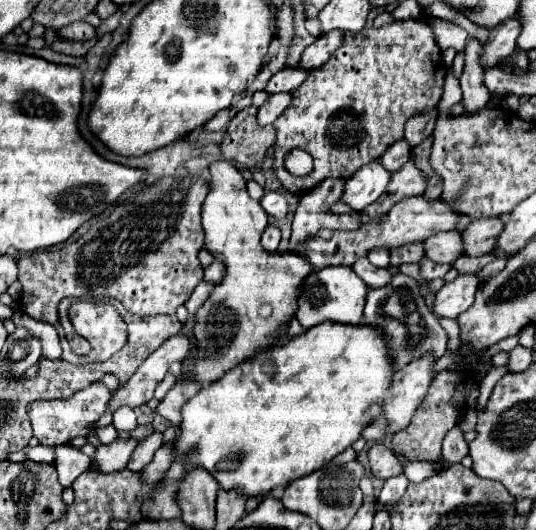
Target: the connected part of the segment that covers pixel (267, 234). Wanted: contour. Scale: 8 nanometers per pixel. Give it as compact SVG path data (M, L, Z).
M268 226L262 234L262 246L268 250L268 252L276 252L278 250L278 244L280 244L280 230L276 226Z

